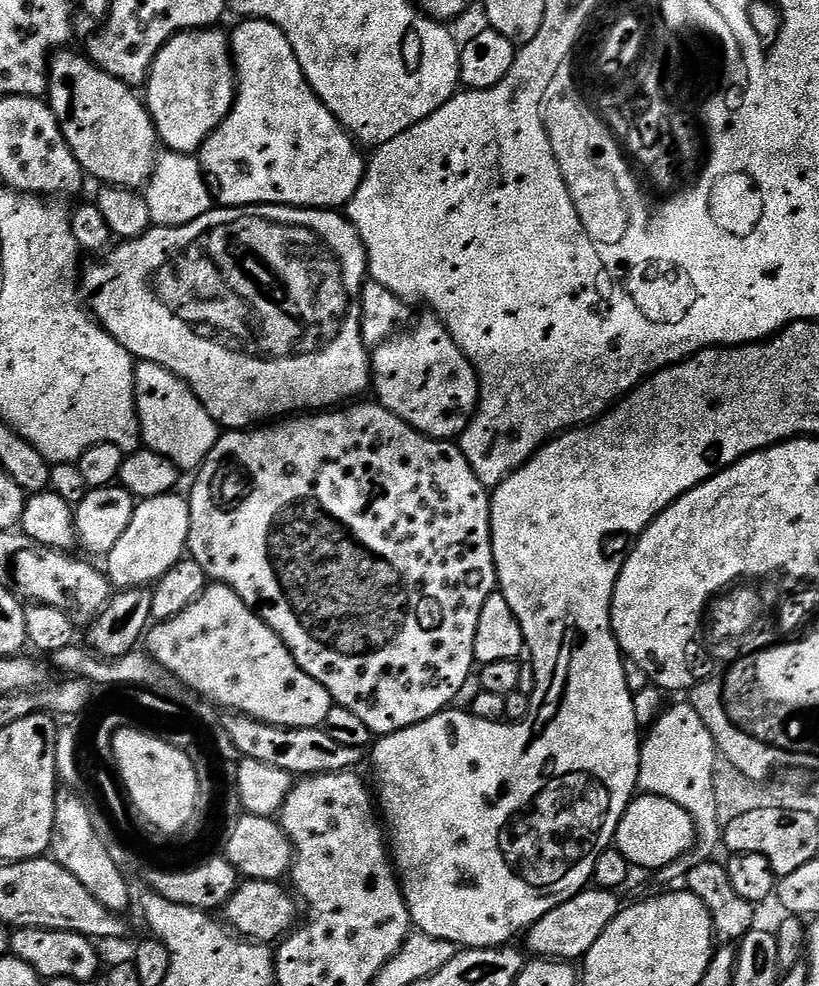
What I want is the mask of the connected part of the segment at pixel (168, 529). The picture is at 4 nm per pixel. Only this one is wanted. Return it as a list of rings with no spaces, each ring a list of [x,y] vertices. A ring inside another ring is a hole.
[[[176,492],[137,503],[130,526],[122,538],[106,554],[106,575],[116,590],[155,585],[178,561],[185,559],[190,534],[190,506],[187,499]]]

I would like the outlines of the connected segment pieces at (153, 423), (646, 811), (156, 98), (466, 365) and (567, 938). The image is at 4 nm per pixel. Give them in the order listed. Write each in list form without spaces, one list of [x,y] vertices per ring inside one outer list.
[[[140,362],[136,364],[136,413],[140,419],[140,438],[143,447],[152,452],[170,458],[181,470],[199,469],[207,460],[210,450],[218,439],[218,425],[210,413],[202,406],[202,402],[192,393],[191,387],[178,379],[170,370],[157,364]]]
[[[640,794],[629,804],[618,822],[614,847],[628,859],[629,865],[668,870],[680,862],[682,854],[689,852],[695,843],[696,827],[692,815],[682,810],[678,802],[670,802],[670,798],[661,796]]]
[[[219,27],[196,28],[192,32],[179,32],[162,46],[154,58],[152,69],[148,72],[146,107],[156,125],[156,135],[165,149],[173,152],[199,153],[206,138],[230,114],[236,101],[236,69],[232,62],[230,36],[227,31],[219,32]]]
[[[424,314],[407,330],[378,345],[370,356],[370,388],[386,410],[433,440],[455,441],[466,430],[480,400],[476,370],[435,315]]]
[[[592,886],[570,898],[570,902],[562,902],[562,906],[550,910],[528,929],[527,951],[532,951],[531,955],[536,958],[579,961],[590,950],[590,946],[602,938],[602,930],[606,930],[606,926],[610,926],[612,919],[620,913],[622,901],[616,896],[619,895],[615,891]]]

